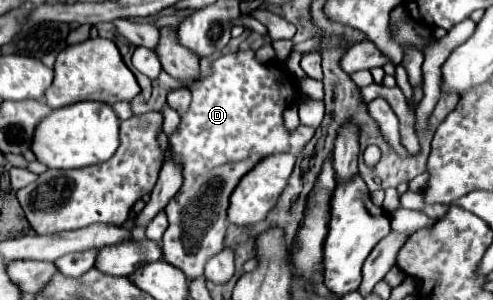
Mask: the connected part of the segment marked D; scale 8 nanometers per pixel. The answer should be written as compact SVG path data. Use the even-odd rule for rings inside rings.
M235 51L217 57L211 63L211 73L207 77L199 77L191 83L193 101L177 129L169 135L169 151L181 169L183 185L181 191L169 201L165 213L169 217L169 227L163 235L163 257L167 263L179 267L187 279L195 279L203 275L207 257L219 253L225 245L225 229L227 229L227 207L229 197L235 191L237 183L265 157L277 153L293 153L297 155L315 135L313 127L299 125L297 129L287 129L283 123L283 111L299 99L297 79L281 67L281 63L261 63L255 59L255 51Z

